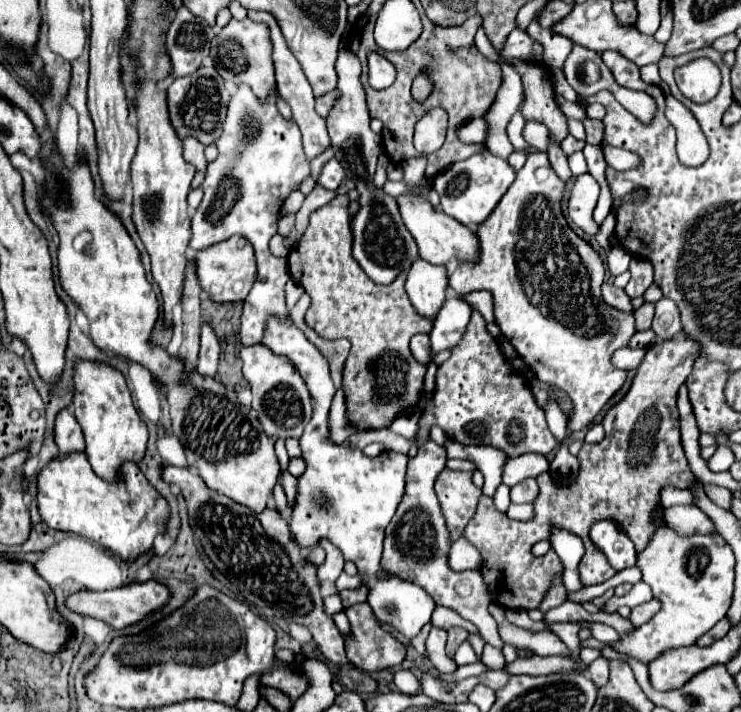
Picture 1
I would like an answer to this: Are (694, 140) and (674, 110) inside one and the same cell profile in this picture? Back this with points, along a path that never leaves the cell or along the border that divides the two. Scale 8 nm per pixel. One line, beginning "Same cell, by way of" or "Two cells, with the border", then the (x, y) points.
Same cell, by way of (686, 125)

